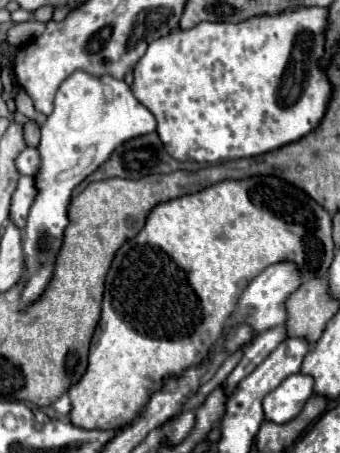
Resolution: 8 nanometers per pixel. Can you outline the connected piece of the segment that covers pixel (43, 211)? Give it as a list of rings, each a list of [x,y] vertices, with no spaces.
[[[75,71],[63,81],[55,95],[55,109],[41,127],[41,143],[37,147],[41,155],[41,165],[35,173],[37,195],[21,239],[27,277],[21,291],[21,311],[35,303],[51,283],[55,259],[63,245],[63,233],[69,225],[73,189],[105,163],[121,143],[151,133],[155,127],[155,115],[133,95],[125,81],[109,75],[95,77],[83,71]]]

